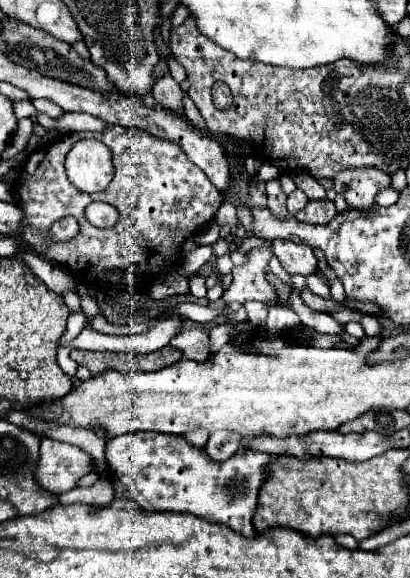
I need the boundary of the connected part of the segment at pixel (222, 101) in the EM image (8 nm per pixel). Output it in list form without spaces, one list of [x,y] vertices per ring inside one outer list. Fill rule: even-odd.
[[[216,84],[216,106],[220,110],[228,110],[232,106],[232,94],[226,84]]]

